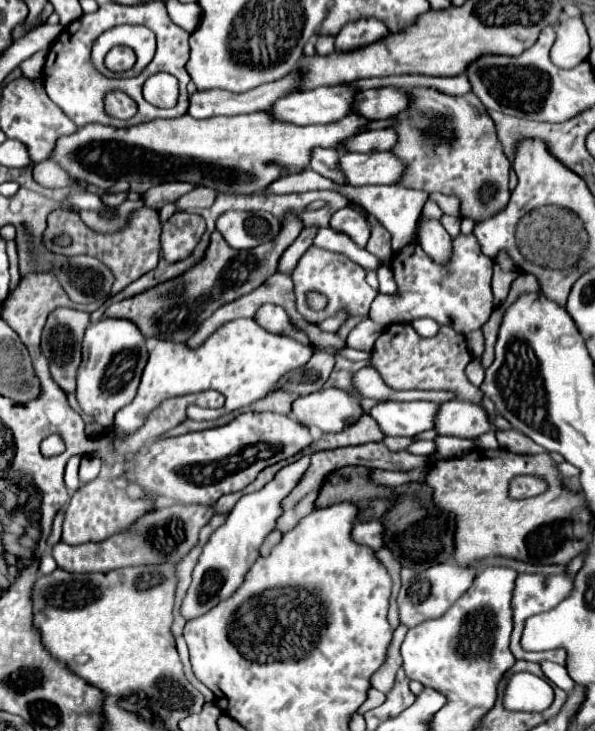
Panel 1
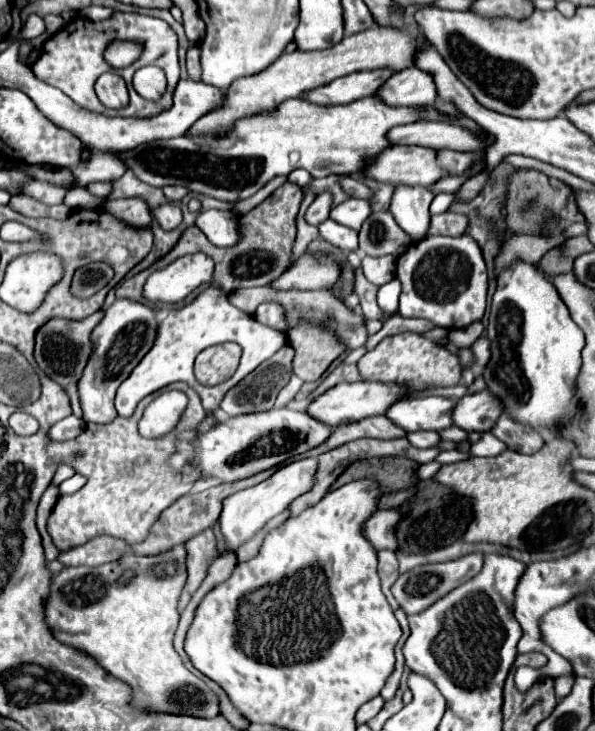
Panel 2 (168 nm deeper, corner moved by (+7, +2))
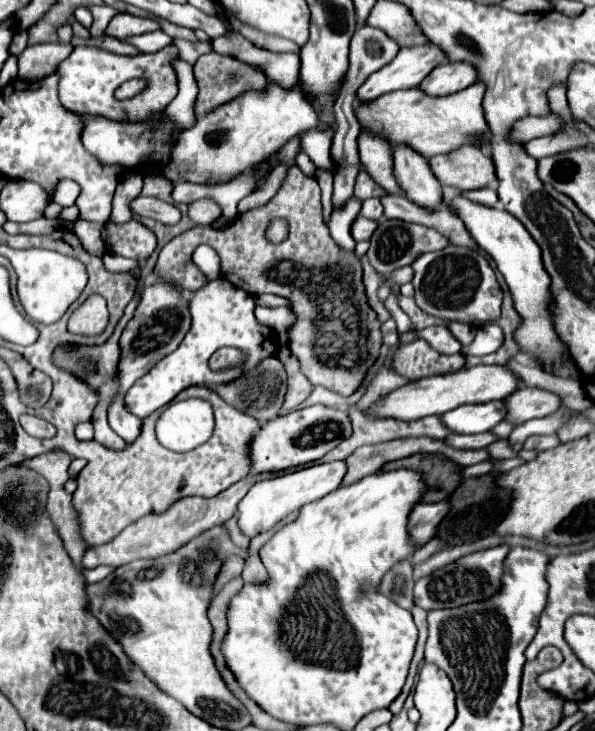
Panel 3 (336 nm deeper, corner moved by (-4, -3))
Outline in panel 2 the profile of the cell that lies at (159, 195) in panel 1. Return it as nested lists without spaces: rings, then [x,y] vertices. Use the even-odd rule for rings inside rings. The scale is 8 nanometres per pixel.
[[[108,199],[102,209],[112,211],[112,215],[116,215],[116,219],[124,219],[124,223],[134,225],[134,227],[152,225],[150,209],[142,199]]]

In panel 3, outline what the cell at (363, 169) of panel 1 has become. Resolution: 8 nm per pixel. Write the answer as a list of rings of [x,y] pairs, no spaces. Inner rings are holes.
[[[461,146],[453,152],[431,156],[429,166],[443,188],[465,192],[495,182],[495,164],[491,156],[485,156],[475,146]]]

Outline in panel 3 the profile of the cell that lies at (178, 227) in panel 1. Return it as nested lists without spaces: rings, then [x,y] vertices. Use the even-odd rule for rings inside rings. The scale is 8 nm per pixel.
[[[137,196],[133,202],[131,202],[131,210],[139,216],[147,216],[147,218],[153,218],[157,222],[163,222],[167,226],[173,226],[181,220],[181,212],[173,206],[173,204],[167,204],[159,198],[145,198],[145,196]]]

